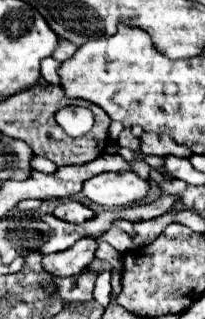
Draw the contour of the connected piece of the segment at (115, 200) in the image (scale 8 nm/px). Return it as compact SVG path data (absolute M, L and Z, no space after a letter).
M130 170L122 172L102 172L90 180L86 180L82 194L106 208L120 208L140 202L148 196L150 180L136 176Z

